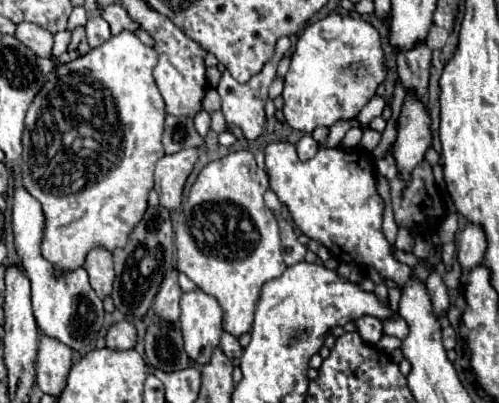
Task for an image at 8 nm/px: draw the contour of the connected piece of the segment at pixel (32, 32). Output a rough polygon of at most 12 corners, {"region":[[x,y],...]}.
{"region":[[20,23],[20,39],[38,57],[50,57],[52,33]]}

